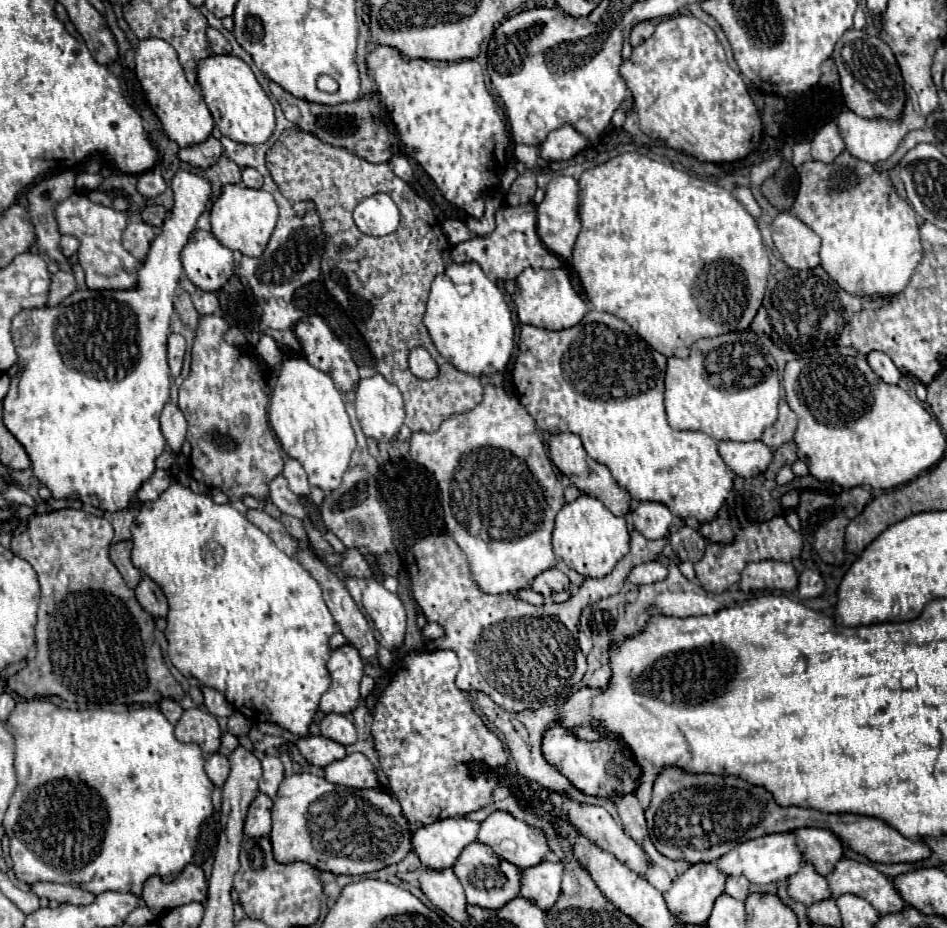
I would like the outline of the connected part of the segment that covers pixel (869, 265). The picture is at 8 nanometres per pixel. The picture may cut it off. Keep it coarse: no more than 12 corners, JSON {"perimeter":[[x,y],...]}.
{"perimeter":[[805,162],[791,212],[849,294],[889,300],[921,262],[887,172]]}

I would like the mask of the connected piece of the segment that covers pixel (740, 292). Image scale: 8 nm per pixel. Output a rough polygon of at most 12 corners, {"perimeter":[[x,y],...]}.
{"perimeter":[[627,152],[581,176],[595,310],[663,356],[747,330],[769,258],[725,188]]}

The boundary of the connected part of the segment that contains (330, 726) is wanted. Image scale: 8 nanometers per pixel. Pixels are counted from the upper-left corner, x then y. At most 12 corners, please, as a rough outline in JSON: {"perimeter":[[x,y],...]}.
{"perimeter":[[325,714],[319,730],[343,746],[357,740],[353,722]]}

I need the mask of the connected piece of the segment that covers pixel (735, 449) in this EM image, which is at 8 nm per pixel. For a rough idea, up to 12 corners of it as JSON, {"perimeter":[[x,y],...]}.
{"perimeter":[[723,440],[719,454],[741,478],[761,474],[773,458],[763,442]]}

